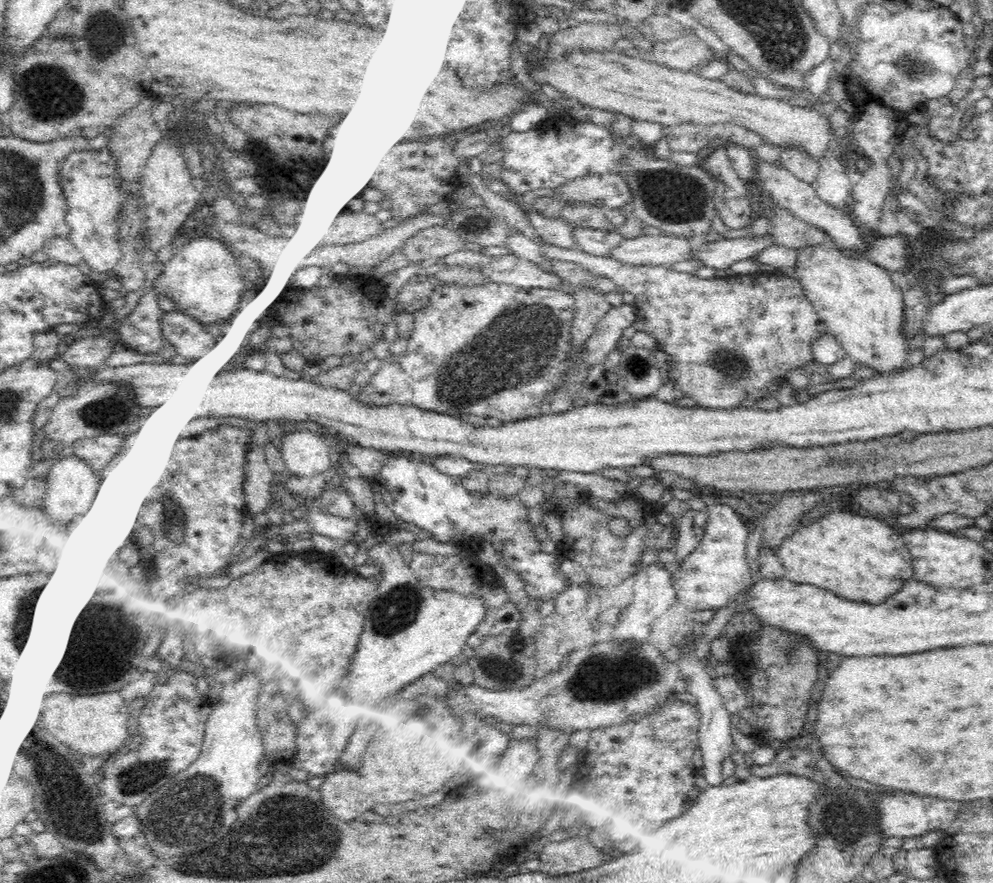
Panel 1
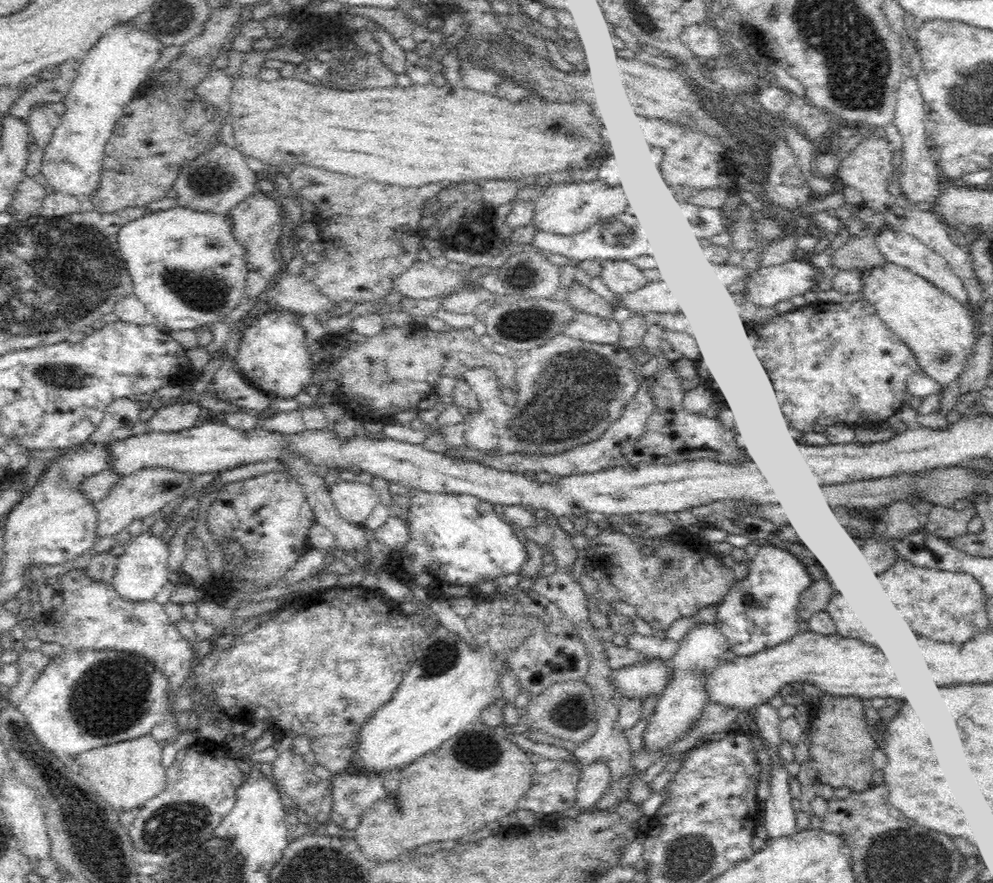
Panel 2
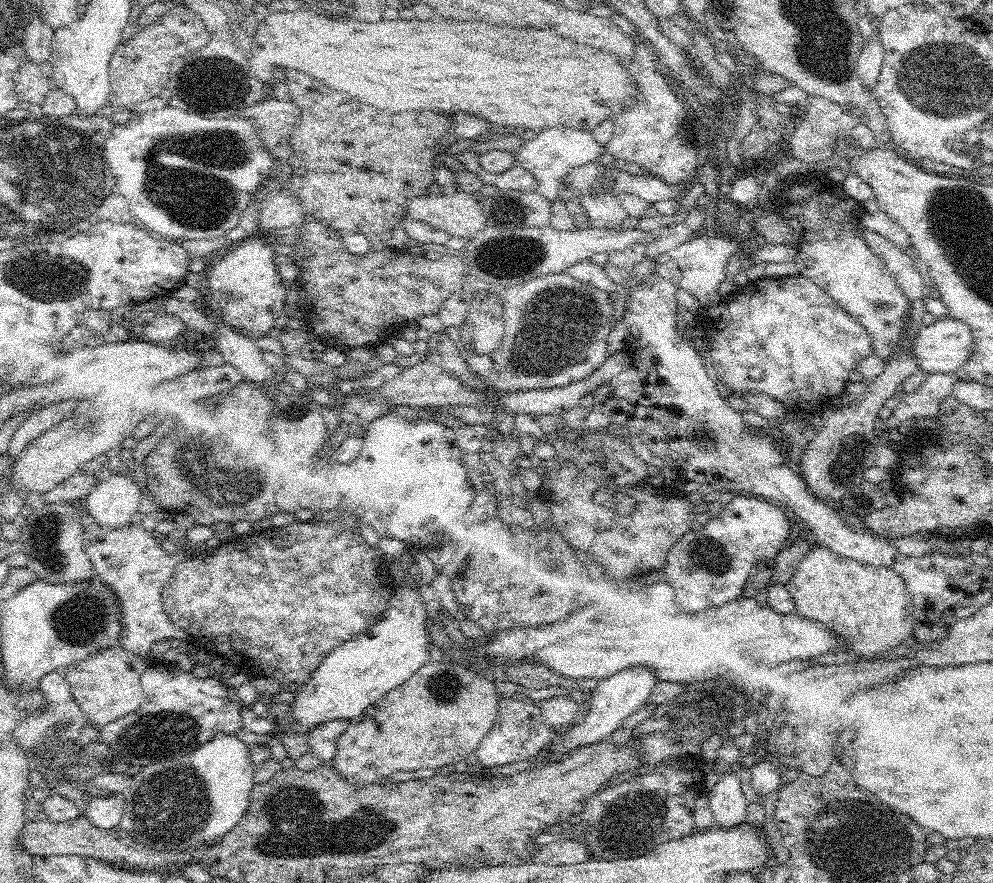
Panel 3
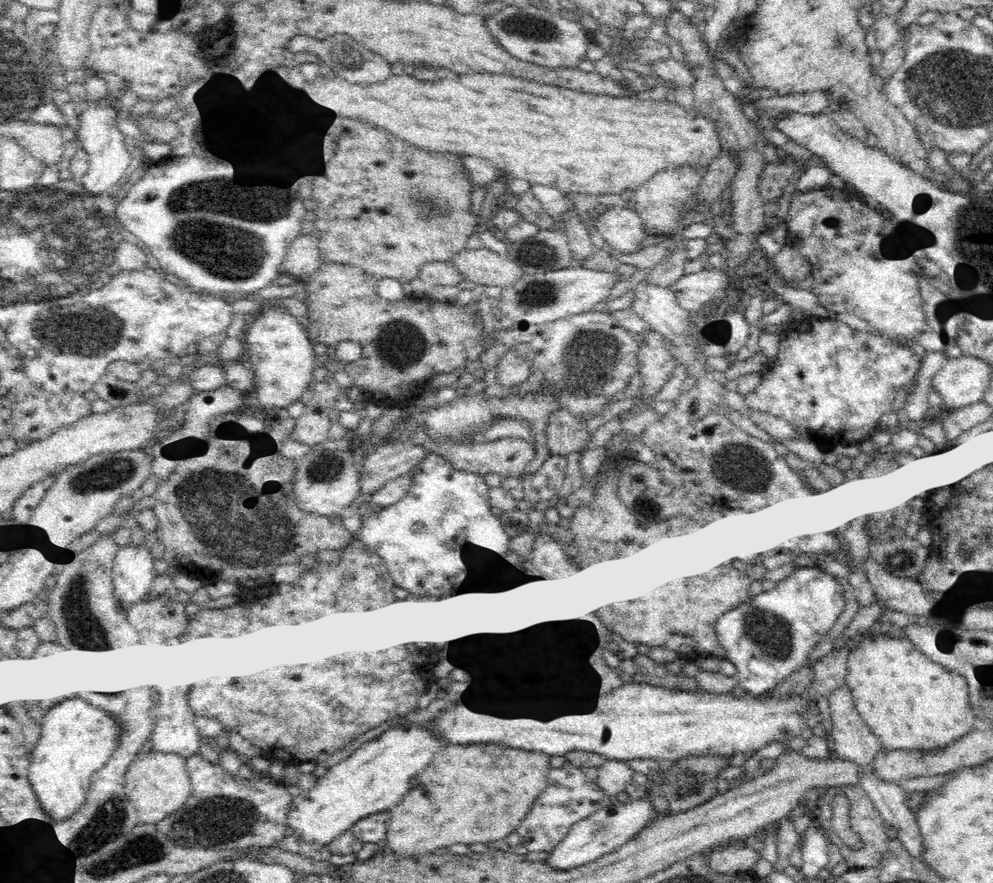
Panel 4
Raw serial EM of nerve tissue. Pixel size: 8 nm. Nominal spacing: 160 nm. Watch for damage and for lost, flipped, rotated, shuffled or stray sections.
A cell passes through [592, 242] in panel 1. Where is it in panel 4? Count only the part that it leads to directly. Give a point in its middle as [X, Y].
[621, 228]

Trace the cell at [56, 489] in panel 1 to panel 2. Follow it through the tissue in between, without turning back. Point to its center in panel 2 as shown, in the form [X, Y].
[142, 571]

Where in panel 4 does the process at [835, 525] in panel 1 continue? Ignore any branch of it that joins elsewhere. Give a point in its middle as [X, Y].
[906, 701]

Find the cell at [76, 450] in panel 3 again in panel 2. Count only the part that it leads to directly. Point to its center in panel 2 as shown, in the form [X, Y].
[145, 493]

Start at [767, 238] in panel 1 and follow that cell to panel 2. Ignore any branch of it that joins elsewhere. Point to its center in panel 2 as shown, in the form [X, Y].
[772, 284]

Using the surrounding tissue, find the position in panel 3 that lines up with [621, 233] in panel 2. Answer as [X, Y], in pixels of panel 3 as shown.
[611, 178]

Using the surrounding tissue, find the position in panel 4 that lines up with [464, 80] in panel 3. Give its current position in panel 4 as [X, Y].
[485, 132]

